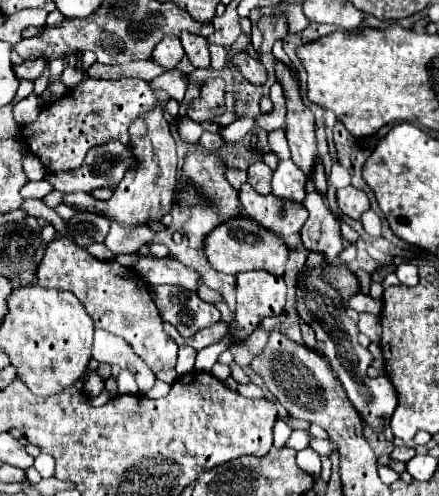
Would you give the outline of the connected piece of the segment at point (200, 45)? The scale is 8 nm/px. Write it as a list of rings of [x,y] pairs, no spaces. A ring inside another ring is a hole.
[[[181,32],[181,42],[185,48],[187,58],[195,68],[209,68],[209,50],[207,50],[207,38],[195,36],[191,32]]]

